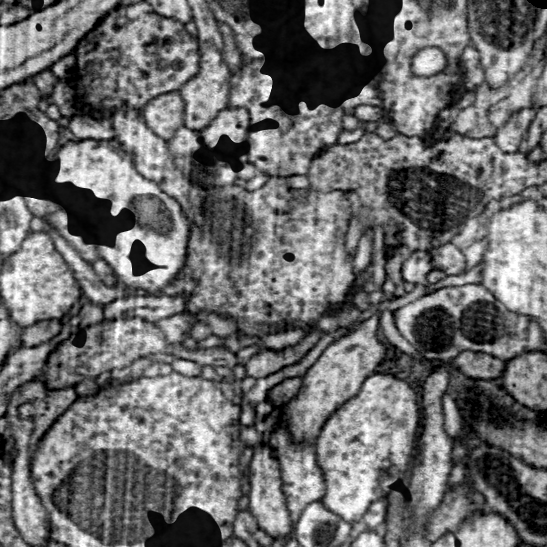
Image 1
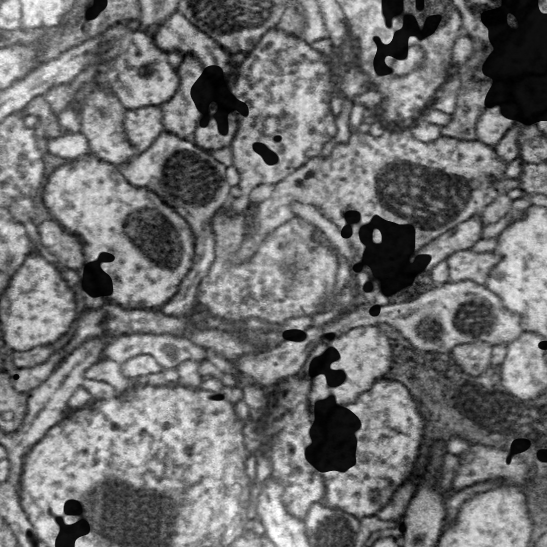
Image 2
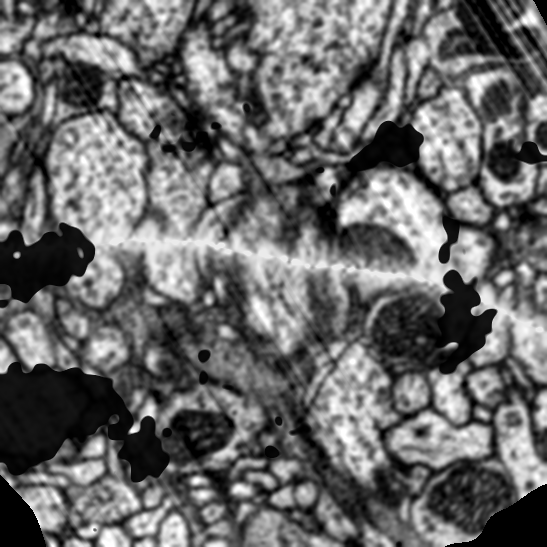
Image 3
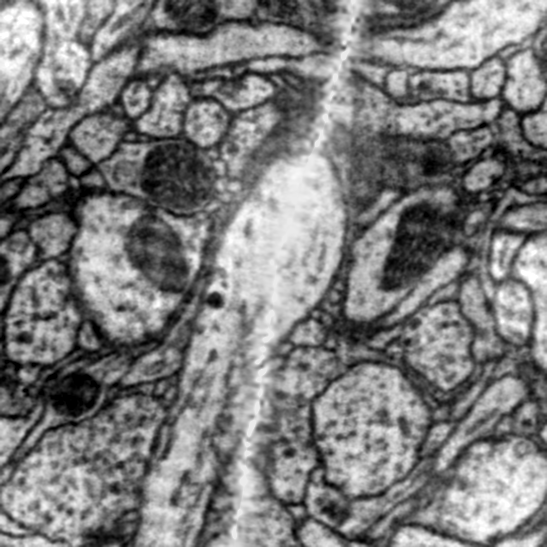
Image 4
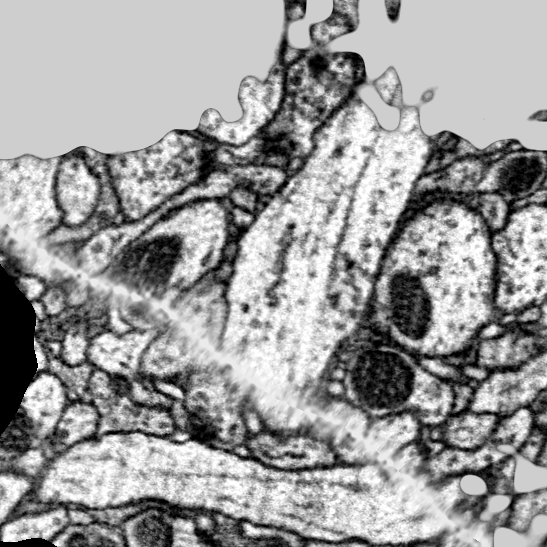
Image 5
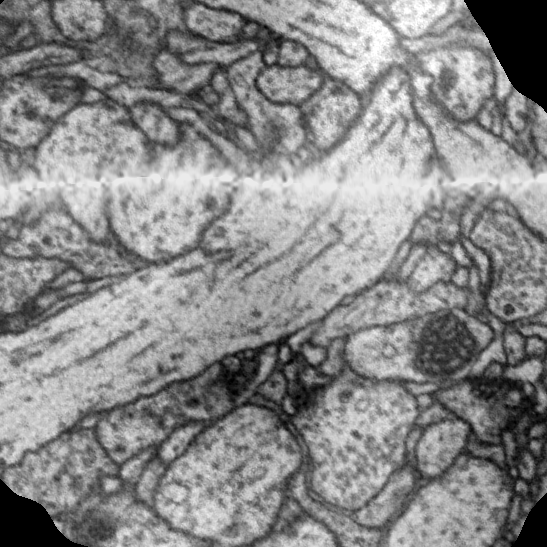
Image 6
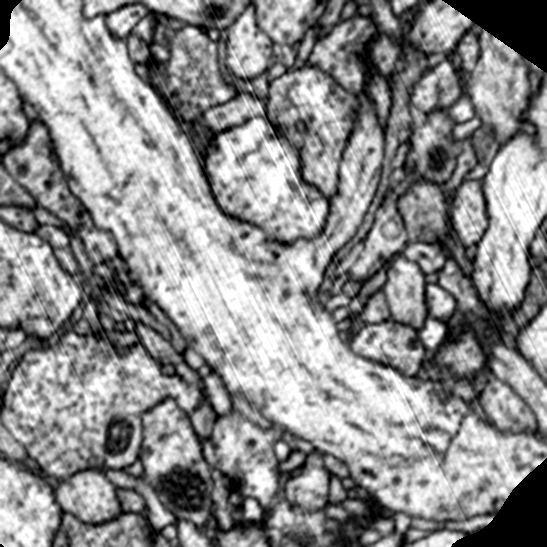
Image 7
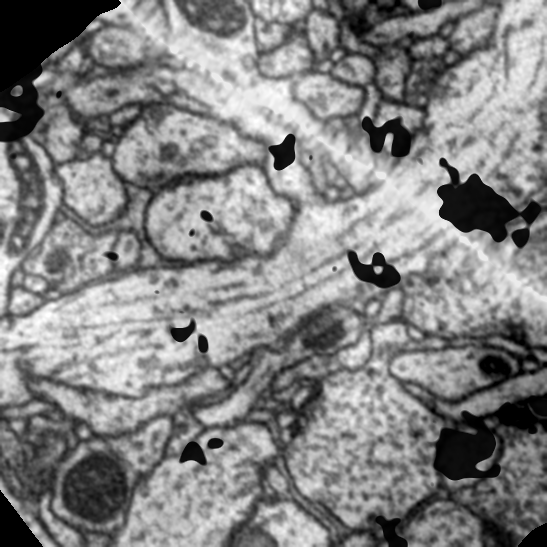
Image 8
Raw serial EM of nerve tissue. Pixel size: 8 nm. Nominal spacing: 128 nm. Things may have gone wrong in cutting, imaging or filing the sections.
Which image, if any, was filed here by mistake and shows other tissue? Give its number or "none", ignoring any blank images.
none

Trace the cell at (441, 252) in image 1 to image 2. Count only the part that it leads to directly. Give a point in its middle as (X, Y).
(464, 265)

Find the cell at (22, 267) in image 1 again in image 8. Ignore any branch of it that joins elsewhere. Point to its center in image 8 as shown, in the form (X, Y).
(162, 145)

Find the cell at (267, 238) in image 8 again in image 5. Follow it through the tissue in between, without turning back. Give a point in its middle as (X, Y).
(435, 288)

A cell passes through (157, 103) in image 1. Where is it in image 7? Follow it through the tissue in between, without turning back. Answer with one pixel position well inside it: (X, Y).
(468, 212)

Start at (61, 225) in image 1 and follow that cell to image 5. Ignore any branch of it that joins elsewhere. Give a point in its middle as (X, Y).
(514, 349)

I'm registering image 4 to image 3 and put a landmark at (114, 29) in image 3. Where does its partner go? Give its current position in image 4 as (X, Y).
(280, 546)

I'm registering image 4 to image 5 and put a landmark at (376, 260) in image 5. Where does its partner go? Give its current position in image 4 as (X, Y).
(199, 291)

